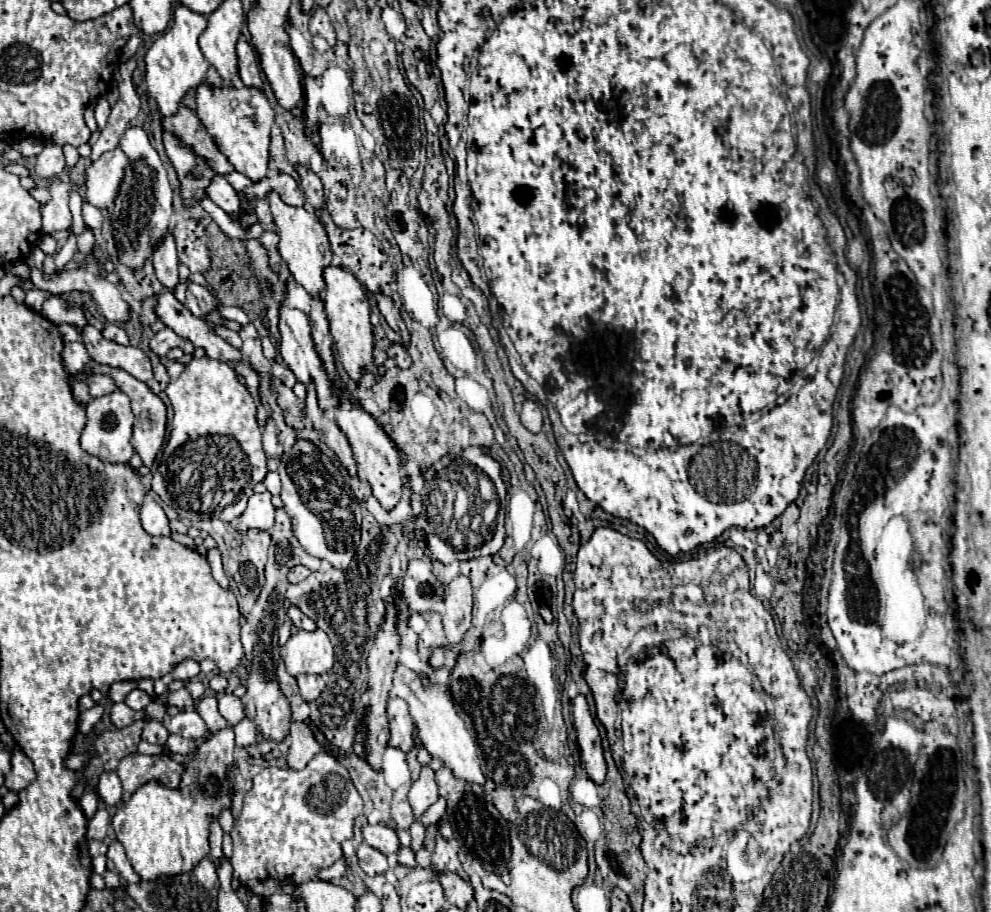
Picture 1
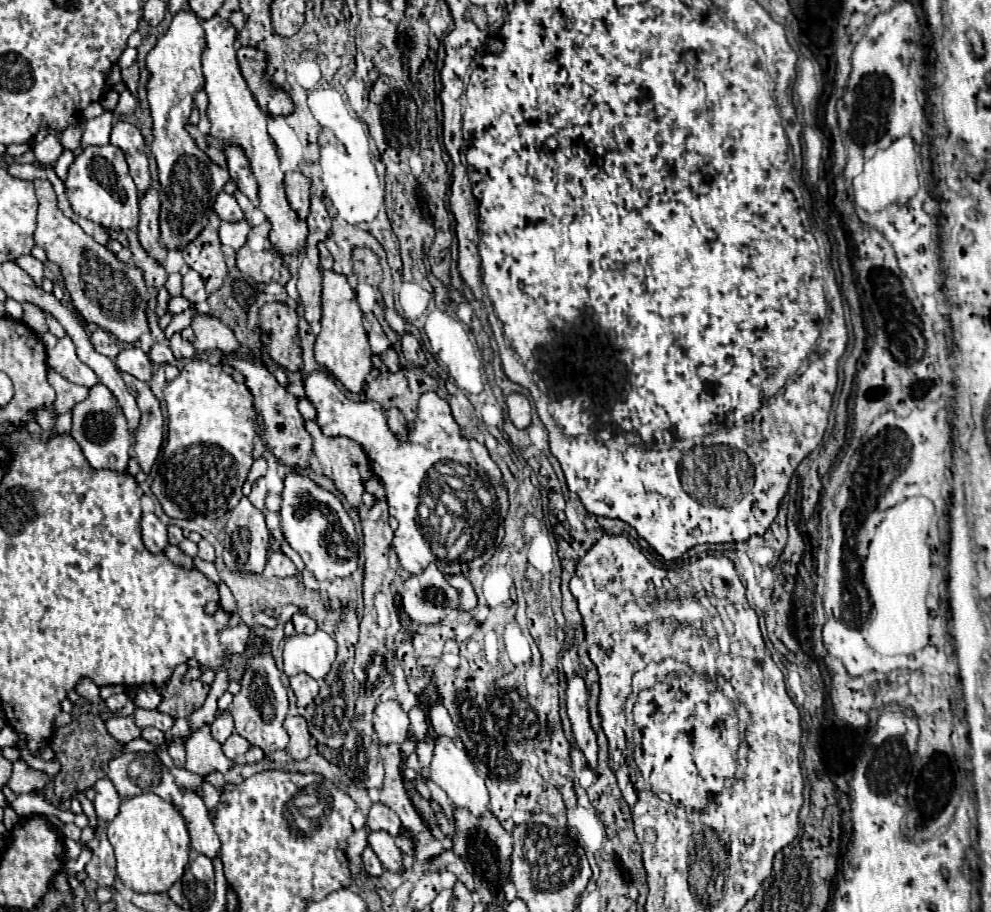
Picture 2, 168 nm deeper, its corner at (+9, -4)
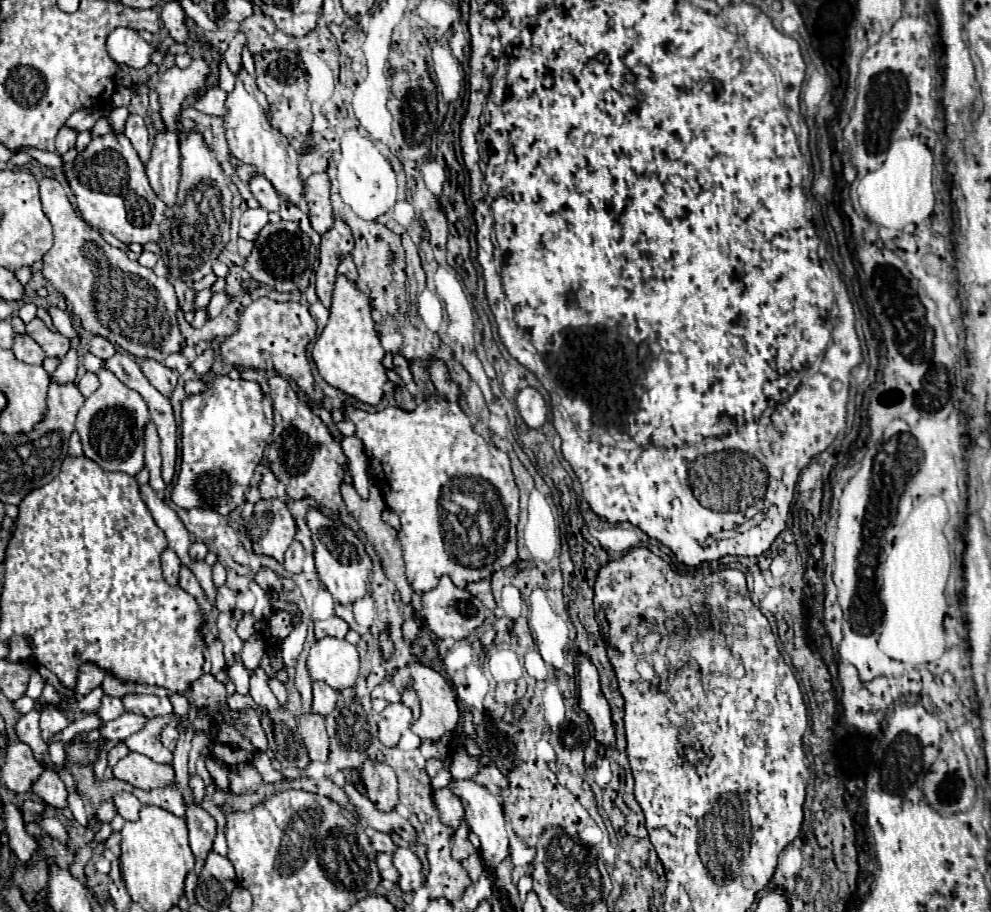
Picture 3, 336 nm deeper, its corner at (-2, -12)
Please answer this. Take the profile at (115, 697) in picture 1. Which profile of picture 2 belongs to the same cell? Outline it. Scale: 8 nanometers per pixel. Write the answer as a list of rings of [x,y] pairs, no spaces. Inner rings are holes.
[[[81,680],[77,684],[77,694],[81,694],[83,698],[87,698],[91,704],[101,704],[101,696],[99,696],[99,686],[95,686],[91,680]]]

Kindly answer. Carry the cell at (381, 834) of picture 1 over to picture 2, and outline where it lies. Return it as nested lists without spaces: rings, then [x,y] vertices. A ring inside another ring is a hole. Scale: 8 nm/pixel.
[[[369,832],[369,846],[373,848],[373,852],[377,854],[377,858],[381,860],[381,864],[391,870],[391,872],[401,872],[401,850],[395,846],[393,838],[387,832]]]

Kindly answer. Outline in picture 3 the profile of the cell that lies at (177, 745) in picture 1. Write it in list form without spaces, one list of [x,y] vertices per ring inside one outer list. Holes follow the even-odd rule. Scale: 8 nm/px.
[[[192,776],[190,778],[190,792],[192,792],[192,796],[194,796],[194,800],[200,804],[202,802],[202,798],[204,798],[204,782],[202,782],[202,778],[200,776]]]

